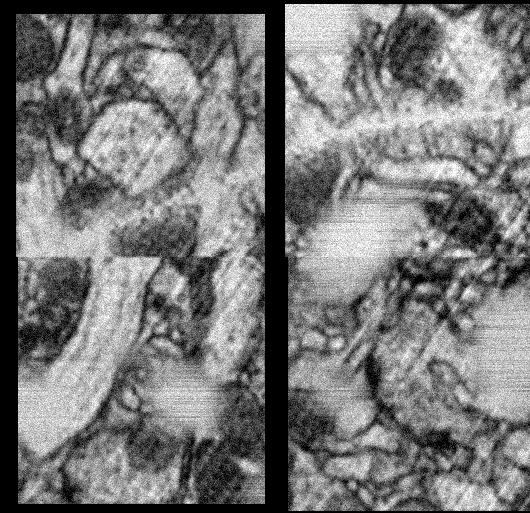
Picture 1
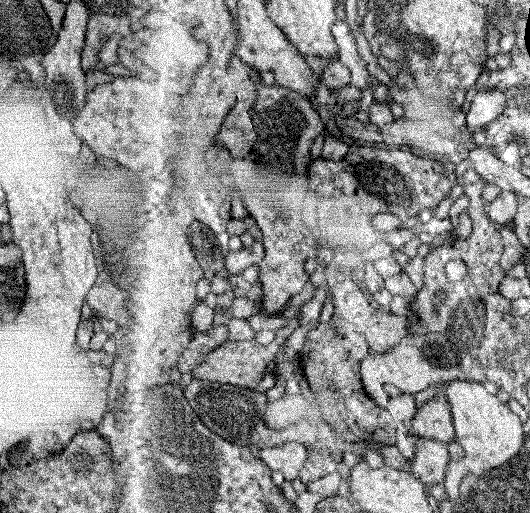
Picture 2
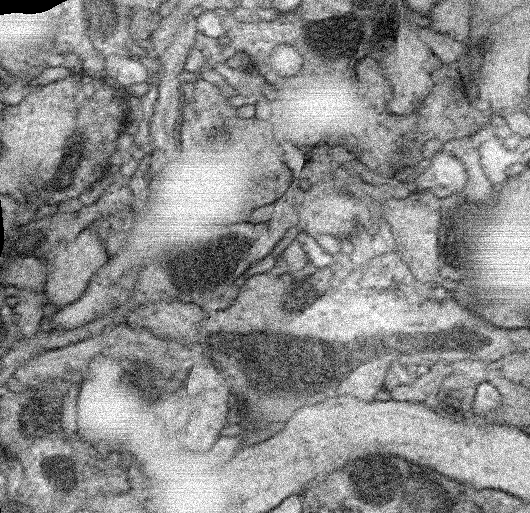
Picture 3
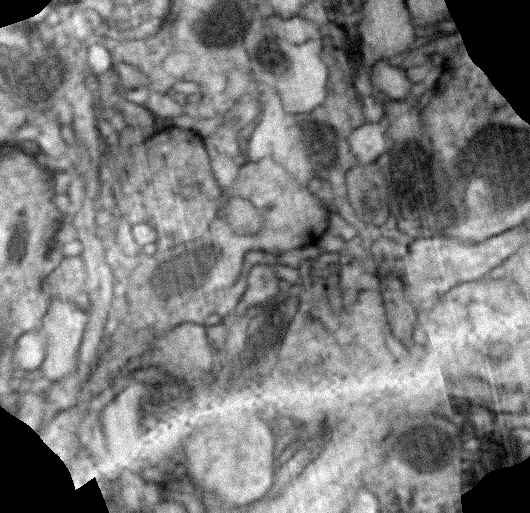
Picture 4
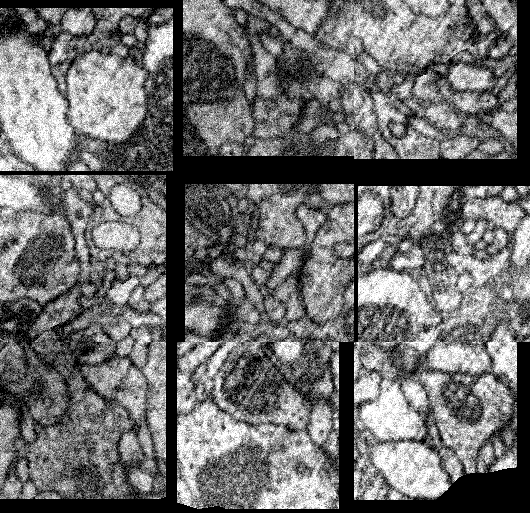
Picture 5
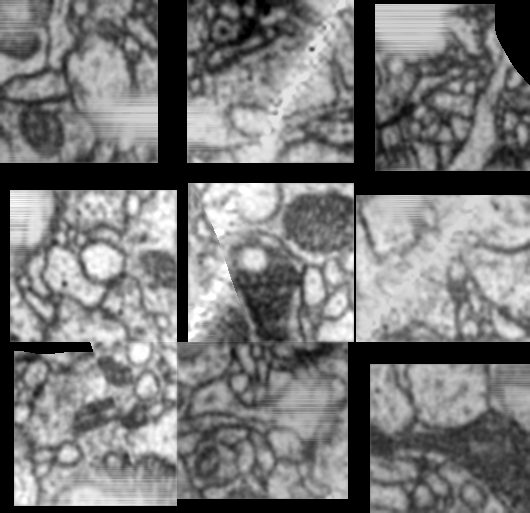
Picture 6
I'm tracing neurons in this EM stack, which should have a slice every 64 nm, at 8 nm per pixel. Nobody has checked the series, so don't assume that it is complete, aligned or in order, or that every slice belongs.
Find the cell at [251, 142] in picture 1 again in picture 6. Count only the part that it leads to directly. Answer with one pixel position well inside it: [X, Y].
[529, 407]

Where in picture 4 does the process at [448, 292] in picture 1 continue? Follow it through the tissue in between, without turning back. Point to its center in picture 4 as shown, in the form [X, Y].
[236, 117]

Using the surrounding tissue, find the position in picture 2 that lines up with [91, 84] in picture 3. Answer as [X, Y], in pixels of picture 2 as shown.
[473, 74]

